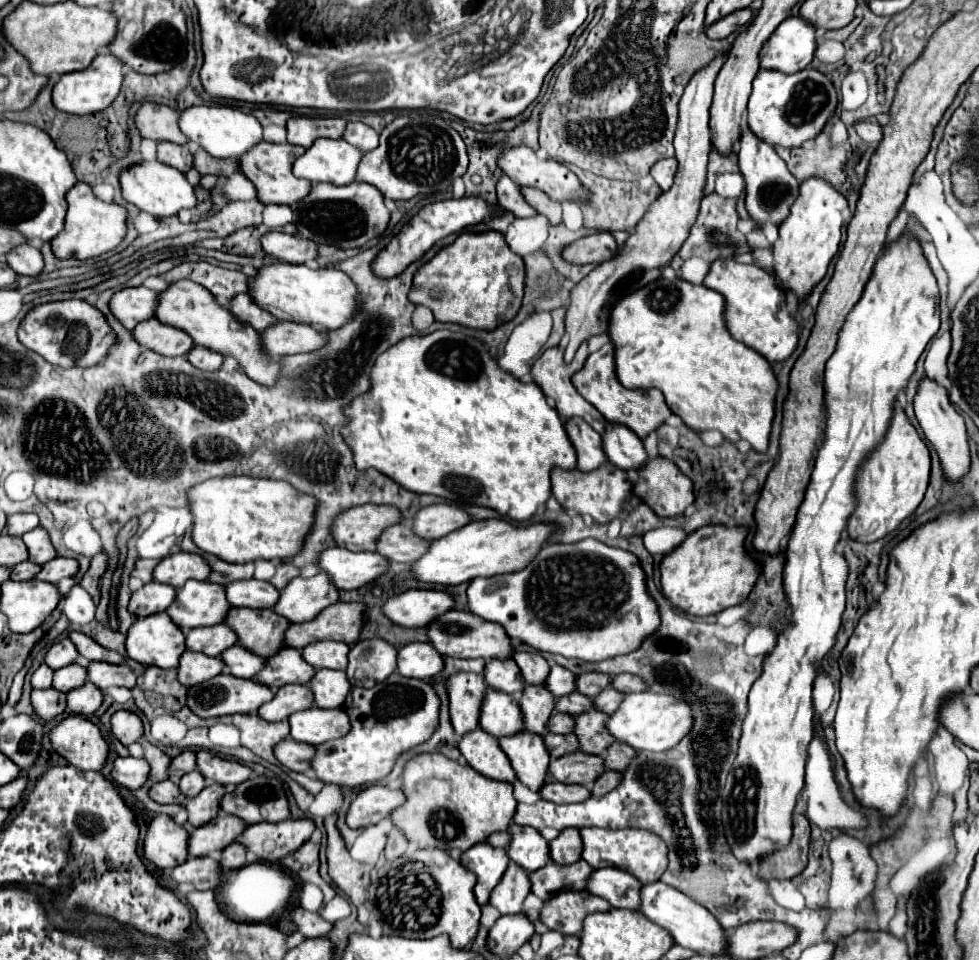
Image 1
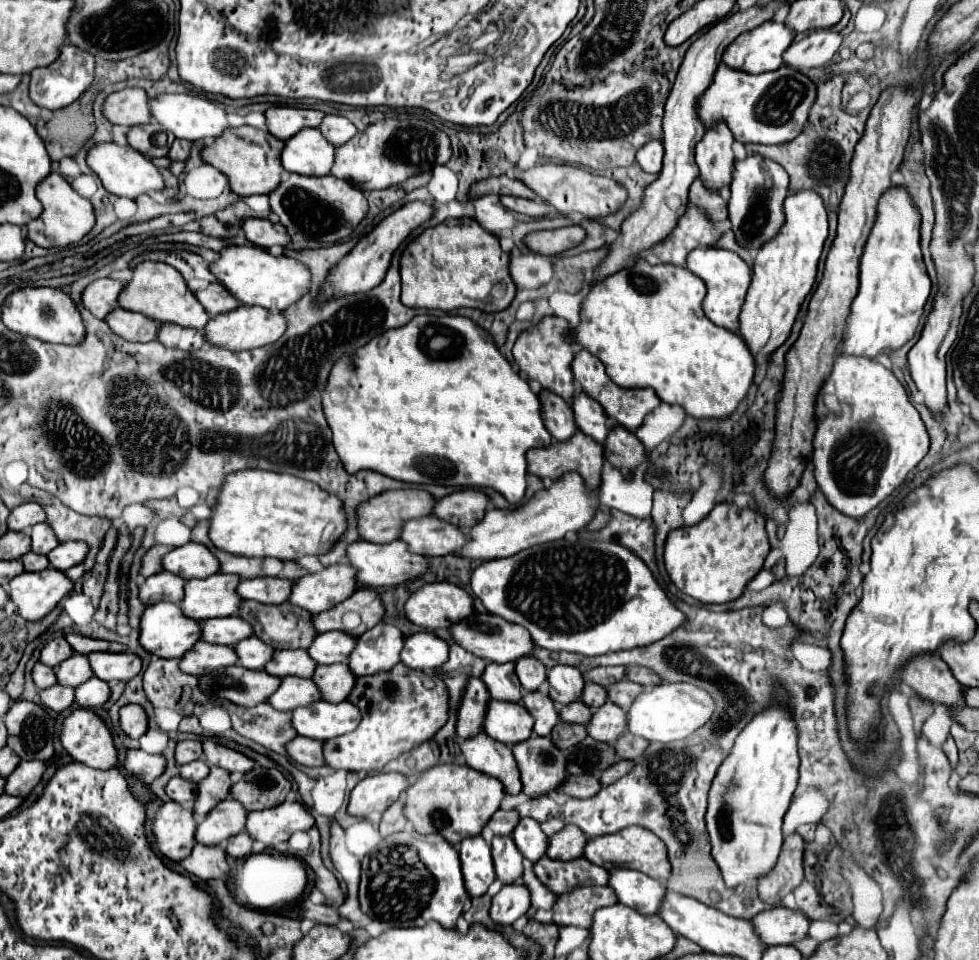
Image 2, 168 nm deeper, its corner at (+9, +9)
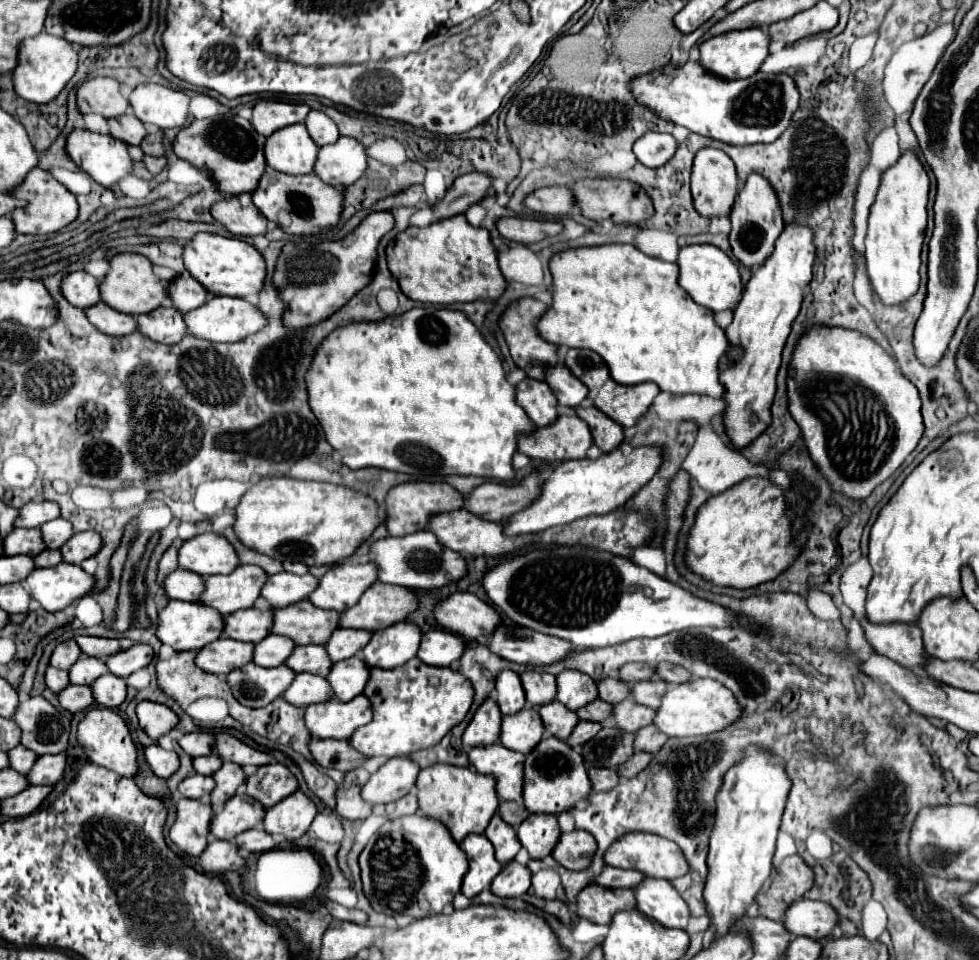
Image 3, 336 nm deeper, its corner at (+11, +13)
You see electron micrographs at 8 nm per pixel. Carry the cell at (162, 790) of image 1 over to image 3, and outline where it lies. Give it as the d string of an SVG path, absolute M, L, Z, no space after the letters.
M193 773L189 777L185 777L181 783L179 783L179 793L183 797L189 797L189 799L199 799L203 795L209 795L213 791L215 783L213 783L213 777L205 777L205 775L199 775L199 773Z

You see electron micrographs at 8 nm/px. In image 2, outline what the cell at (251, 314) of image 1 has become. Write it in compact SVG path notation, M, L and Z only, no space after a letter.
M209 283L207 289L195 291L195 297L205 307L209 317L215 317L223 311L231 311L241 305L241 303L235 303L231 293L227 293L227 289L223 289L223 285L219 285L219 283Z

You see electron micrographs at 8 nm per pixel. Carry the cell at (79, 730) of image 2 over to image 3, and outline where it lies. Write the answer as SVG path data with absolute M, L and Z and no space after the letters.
M93 707L85 713L85 717L81 719L81 723L77 725L77 743L85 749L87 757L101 765L107 767L119 775L125 777L133 777L137 771L137 749L135 743L129 735L127 725L123 723L123 719L113 711L113 709L105 709L105 707Z

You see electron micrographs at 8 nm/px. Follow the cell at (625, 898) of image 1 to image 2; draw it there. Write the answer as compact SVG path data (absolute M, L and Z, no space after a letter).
M631 869L611 871L609 885L617 893L619 903L635 909L641 915L657 915L667 891L661 881Z

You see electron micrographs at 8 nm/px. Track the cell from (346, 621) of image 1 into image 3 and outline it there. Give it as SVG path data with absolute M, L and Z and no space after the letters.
M377 581L353 607L341 613L341 627L377 631L405 621L415 609L417 597L409 589Z

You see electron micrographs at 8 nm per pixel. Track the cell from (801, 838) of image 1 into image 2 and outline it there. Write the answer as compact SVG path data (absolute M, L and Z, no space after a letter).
M795 833L785 839L779 861L769 877L759 879L759 899L771 907L779 905L787 893L797 889L803 881L803 839Z

